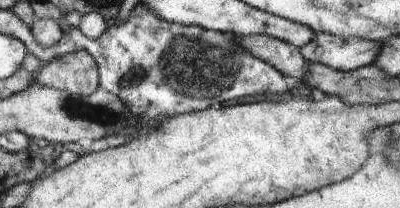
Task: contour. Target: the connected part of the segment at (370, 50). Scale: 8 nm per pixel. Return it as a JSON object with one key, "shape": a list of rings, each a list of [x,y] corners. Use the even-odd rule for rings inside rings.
{"shape":[[[317,33],[312,42],[301,47],[307,61],[321,63],[335,70],[351,71],[373,65],[383,41],[377,44],[357,37],[340,37]]]}

